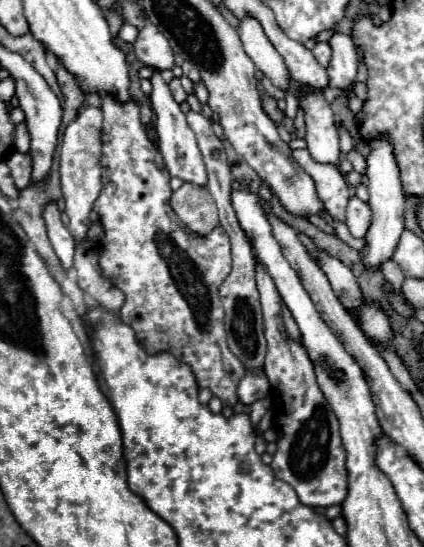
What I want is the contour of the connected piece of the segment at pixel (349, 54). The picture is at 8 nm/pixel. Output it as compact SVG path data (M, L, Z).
M335 32L329 40L333 48L333 58L327 68L329 72L329 86L347 92L357 76L357 52L351 36Z

